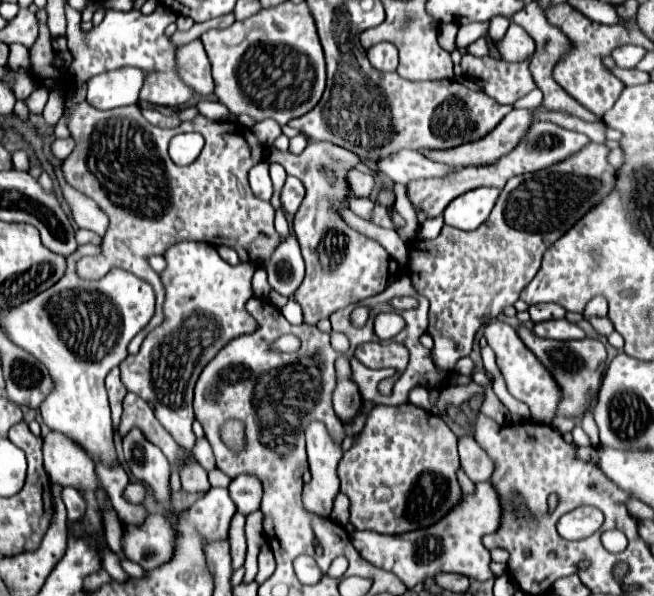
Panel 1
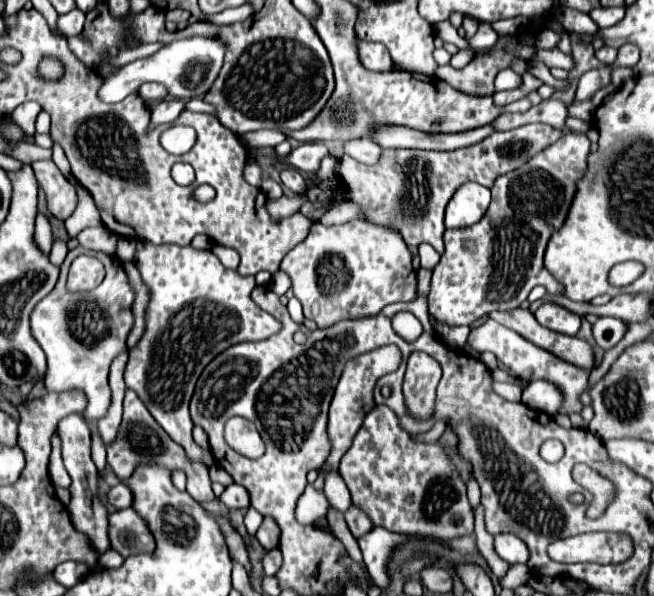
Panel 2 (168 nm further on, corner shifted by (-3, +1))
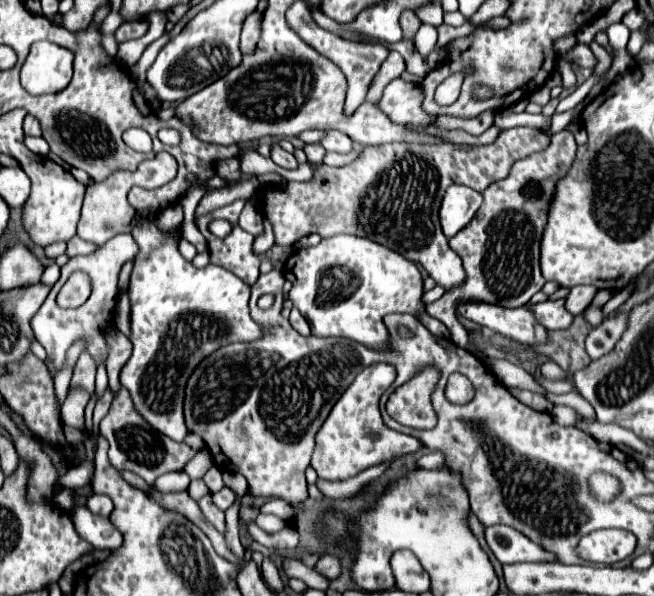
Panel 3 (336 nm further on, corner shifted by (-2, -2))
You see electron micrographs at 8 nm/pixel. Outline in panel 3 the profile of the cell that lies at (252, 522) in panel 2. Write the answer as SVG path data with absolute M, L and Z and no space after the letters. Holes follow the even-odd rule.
M270 498L266 504L260 506L260 512L276 514L276 516L284 516L284 514L286 514L286 502L280 500L280 498Z

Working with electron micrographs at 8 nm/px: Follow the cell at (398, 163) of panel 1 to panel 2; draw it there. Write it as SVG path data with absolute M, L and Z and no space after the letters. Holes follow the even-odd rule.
M373 139L347 141L347 143L345 143L345 151L347 151L353 159L357 159L357 161L361 161L361 163L365 163L365 165L375 165L375 163L379 163L379 159L381 159L381 147L379 147Z

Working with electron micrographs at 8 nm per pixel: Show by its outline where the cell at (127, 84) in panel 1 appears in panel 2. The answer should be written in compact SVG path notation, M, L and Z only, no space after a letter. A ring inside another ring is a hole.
M193 37L193 39L177 39L165 47L161 47L155 55L145 57L145 59L137 59L121 69L117 69L115 73L103 75L103 83L99 87L99 99L105 103L119 103L125 97L129 97L131 93L137 93L139 87L143 83L161 83L169 89L171 97L177 99L193 99L193 97L201 97L205 95L221 65L223 65L223 55L225 55L225 47L221 41L217 39L207 39L207 37Z

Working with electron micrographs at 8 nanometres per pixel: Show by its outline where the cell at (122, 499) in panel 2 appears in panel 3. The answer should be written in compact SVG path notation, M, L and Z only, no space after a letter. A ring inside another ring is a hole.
M92 494L92 496L88 496L88 500L86 500L86 508L88 508L90 512L94 512L94 514L110 516L114 504L112 504L112 500L110 500L108 496L104 496L104 494Z

